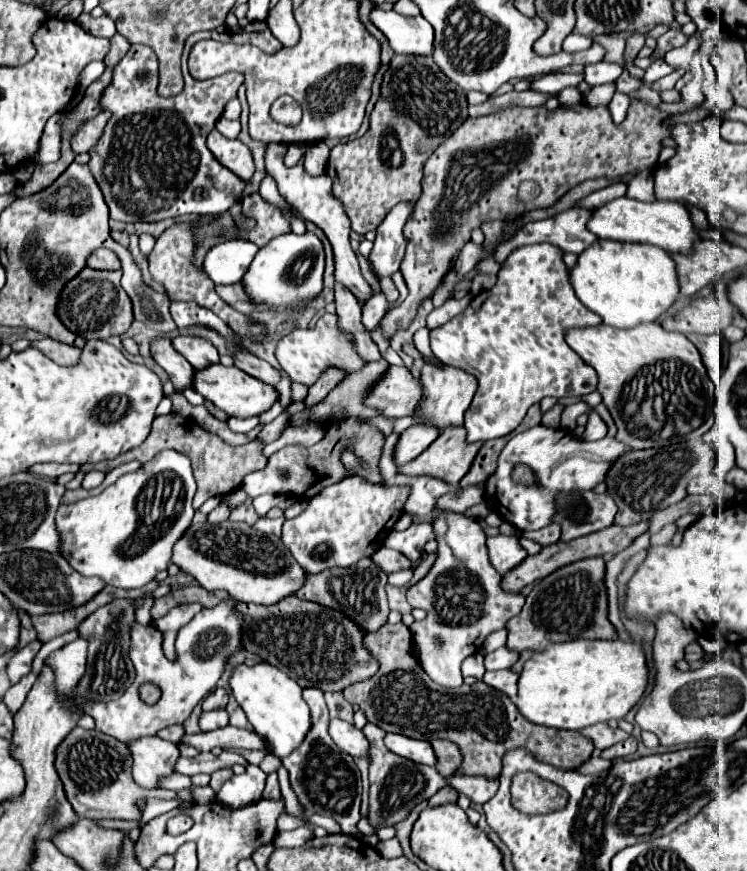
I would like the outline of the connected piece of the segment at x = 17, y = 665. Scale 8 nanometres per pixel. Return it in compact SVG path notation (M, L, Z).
M32 641L28 643L24 649L20 649L8 663L8 678L11 685L15 685L20 681L20 677L24 677L26 673L30 673L30 667L32 667L32 659L34 655L38 653L40 649L40 641Z

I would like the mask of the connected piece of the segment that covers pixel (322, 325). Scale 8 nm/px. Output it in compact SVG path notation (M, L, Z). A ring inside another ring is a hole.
M324 313L314 329L296 329L292 333L288 333L286 337L280 339L278 349L276 349L276 357L280 361L280 367L292 377L292 381L304 383L304 385L314 385L318 381L318 377L322 375L322 371L328 365L336 365L342 367L346 371L358 371L364 361L356 355L356 351L352 349L352 341L348 335L344 335L338 325L336 325L336 315Z

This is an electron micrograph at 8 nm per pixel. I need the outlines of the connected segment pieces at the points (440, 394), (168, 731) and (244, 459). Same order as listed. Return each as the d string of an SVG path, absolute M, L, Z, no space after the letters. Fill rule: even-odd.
M424 363L422 373L420 373L420 385L422 385L422 403L418 403L418 411L414 411L412 417L422 419L426 425L432 427L462 427L462 419L466 409L472 403L472 397L476 393L476 379L460 369L454 367L444 367L438 369L430 363Z
M170 725L170 727L162 729L162 731L158 731L158 737L166 739L166 741L172 741L172 743L178 743L182 735L184 735L184 729L182 729L182 725Z
M170 413L170 415L164 415L164 417L156 417L154 419L154 425L152 425L152 431L148 435L148 439L140 445L140 447L134 447L132 451L128 453L122 453L118 455L116 459L112 461L106 461L106 463L96 463L96 465L86 465L82 467L82 471L90 471L90 469L98 469L98 471L110 471L122 463L128 463L132 459L140 461L140 463L146 463L150 461L158 451L162 449L174 449L174 451L180 451L182 455L186 455L188 459L192 459L192 467L194 467L194 479L198 483L198 491L194 495L194 509L198 509L208 497L222 497L222 495L228 495L232 493L234 489L238 489L242 485L242 479L252 473L252 471L258 471L258 469L264 469L264 463L266 463L266 457L264 457L264 443L254 439L246 445L240 445L240 447L232 447L228 445L226 441L222 441L218 435L214 433L208 433L204 431L200 425L196 423L190 423L194 419L188 419L188 417L182 417L178 413Z

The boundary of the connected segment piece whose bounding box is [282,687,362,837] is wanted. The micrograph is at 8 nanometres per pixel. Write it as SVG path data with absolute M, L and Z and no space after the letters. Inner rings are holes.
M316 687L304 689L304 699L310 705L312 711L312 729L306 735L302 747L298 747L294 753L282 759L282 765L290 773L290 785L300 801L300 805L308 813L320 813L334 817L342 831L354 837L362 837L356 829L356 823L360 819L360 795L362 795L362 781L360 771L354 763L354 759L346 753L342 753L334 741L328 735L328 709L324 701L324 693Z

